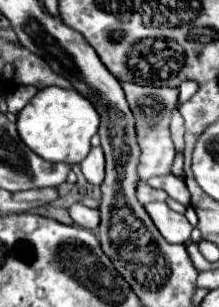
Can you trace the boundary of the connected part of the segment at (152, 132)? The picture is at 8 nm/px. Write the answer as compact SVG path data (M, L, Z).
M123 82L125 96L129 98L129 108L135 116L135 130L137 130L137 144L141 148L137 174L139 178L163 176L171 174L171 166L175 160L175 146L169 134L171 112L179 106L179 88L155 88L155 86L139 86L131 82Z

